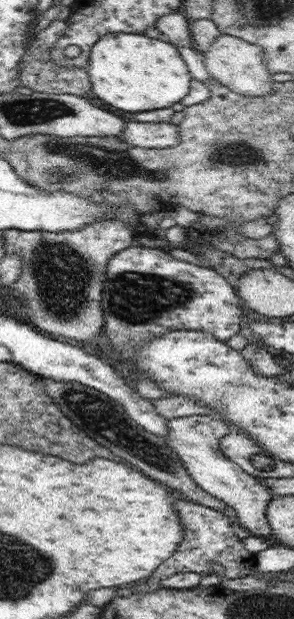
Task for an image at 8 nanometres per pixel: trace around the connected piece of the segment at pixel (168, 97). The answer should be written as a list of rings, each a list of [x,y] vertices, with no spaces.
[[[106,34],[93,46],[87,71],[95,97],[134,114],[169,108],[181,102],[190,90],[191,74],[179,50],[173,44],[143,34]]]

